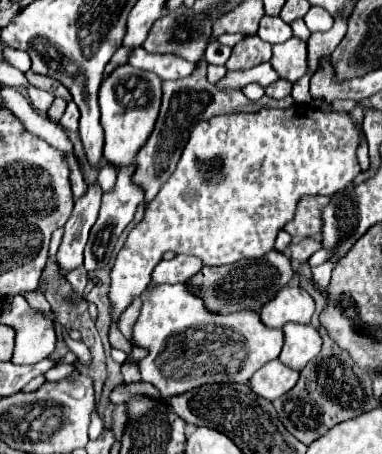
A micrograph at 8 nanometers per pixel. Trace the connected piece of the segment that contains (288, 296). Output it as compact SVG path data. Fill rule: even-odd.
M284 287L270 303L262 307L262 323L282 329L286 323L310 323L314 299L300 287Z

